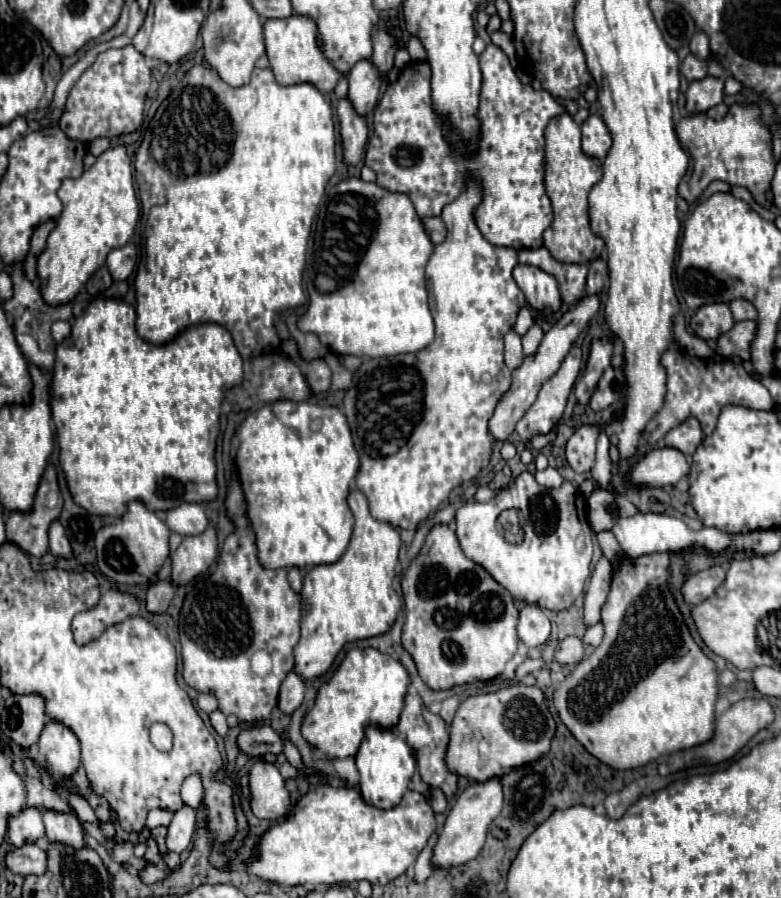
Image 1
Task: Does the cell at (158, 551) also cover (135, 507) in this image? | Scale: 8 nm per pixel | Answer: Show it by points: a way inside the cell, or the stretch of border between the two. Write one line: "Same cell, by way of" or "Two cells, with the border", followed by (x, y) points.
Same cell, by way of (145, 527)

